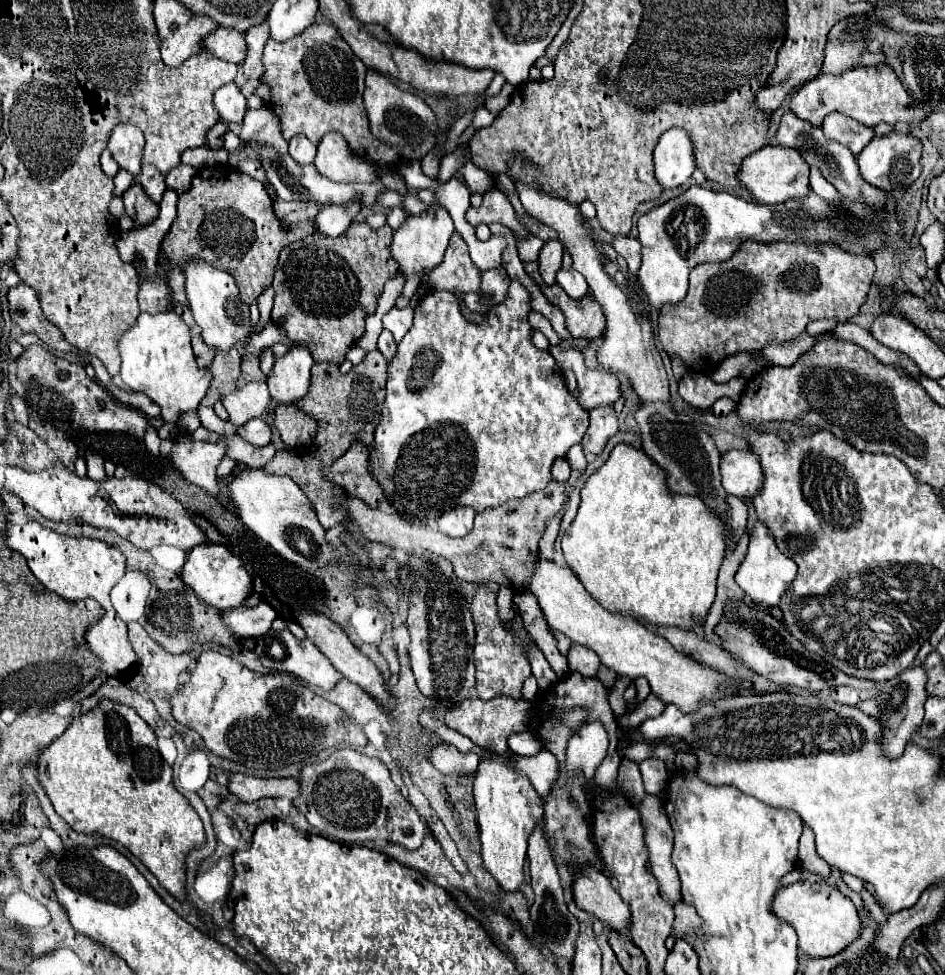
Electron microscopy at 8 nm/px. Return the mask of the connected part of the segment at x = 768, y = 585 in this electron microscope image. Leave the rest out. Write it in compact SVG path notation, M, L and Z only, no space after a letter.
M757 520L753 530L749 532L749 548L747 548L745 560L735 572L735 582L745 590L745 594L753 602L767 604L767 606L779 606L779 600L789 588L789 582L793 582L795 574L797 574L797 564L777 548L775 536L769 532L769 528L761 520Z

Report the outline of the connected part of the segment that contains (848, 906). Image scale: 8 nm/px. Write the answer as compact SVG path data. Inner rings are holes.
M797 882L787 888L781 888L773 902L773 912L787 920L797 936L799 936L799 950L811 958L825 958L835 956L851 942L855 942L861 934L861 918L853 906L853 902L841 894L837 888L829 884L815 884L815 882Z

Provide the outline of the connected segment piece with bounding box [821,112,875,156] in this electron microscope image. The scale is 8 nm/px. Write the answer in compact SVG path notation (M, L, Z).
M841 112L827 114L823 124L821 124L821 130L823 130L827 140L835 140L835 142L839 142L843 146L849 146L855 156L875 136L873 128L869 128L869 126L841 114Z

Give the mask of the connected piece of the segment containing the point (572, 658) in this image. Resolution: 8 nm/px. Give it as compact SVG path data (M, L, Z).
M571 644L567 658L569 658L569 670L579 672L583 676L595 676L597 668L601 666L597 654L593 654L593 650L585 650L579 644Z

